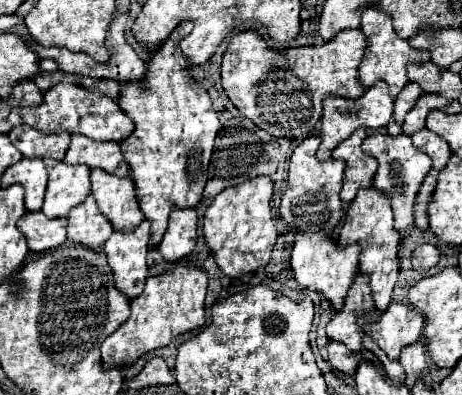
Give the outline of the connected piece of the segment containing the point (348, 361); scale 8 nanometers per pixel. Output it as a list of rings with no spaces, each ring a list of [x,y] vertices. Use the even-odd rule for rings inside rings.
[[[329,340],[327,342],[327,358],[329,364],[333,366],[333,370],[345,372],[345,374],[353,374],[357,368],[357,360],[361,356],[355,356],[349,348],[345,348],[341,342],[337,340]]]

